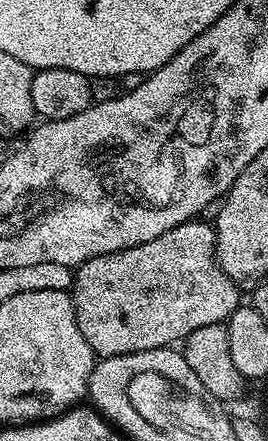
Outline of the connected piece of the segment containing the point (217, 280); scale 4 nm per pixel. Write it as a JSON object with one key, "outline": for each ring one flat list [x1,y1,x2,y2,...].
{"outline":[[203,219,187,220,184,224,174,226,174,230,166,230,166,234,158,234,154,242,142,242,142,246,130,246,126,250,118,250,110,254,102,254,98,258,90,258,90,262,81,264,75,269,70,295,74,302,76,321,78,328,82,330,82,338,90,342,90,350,95,352,97,357,121,356,122,354,134,354,142,350,154,350,155,348,167,348,177,342,183,342,194,330,211,324,224,324,231,318,231,314,242,304,237,281,224,273,221,261,216,258,216,229,211,223,203,224]]}

